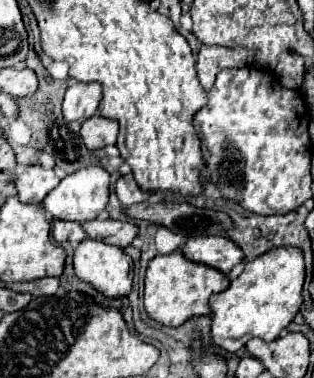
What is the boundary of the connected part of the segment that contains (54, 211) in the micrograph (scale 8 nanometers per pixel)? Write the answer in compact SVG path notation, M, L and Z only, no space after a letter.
M88 166L62 178L62 182L42 200L42 206L52 220L70 220L84 224L88 220L94 220L96 214L106 208L110 194L108 186L110 186L110 174L100 166Z

